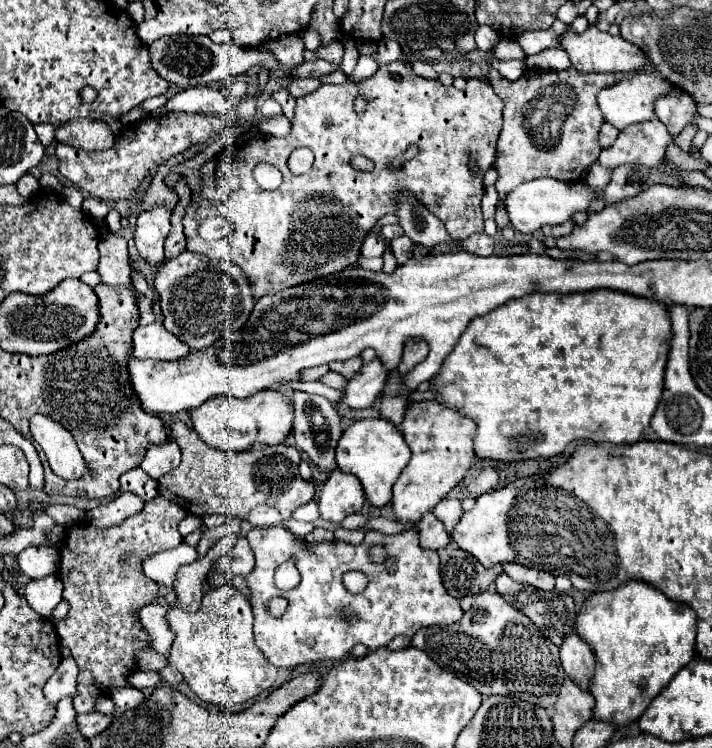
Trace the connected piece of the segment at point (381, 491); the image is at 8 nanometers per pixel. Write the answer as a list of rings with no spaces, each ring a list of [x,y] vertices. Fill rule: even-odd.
[[[362,418],[350,424],[336,446],[336,464],[344,472],[352,472],[360,478],[364,494],[370,504],[384,506],[392,498],[392,486],[400,476],[402,468],[410,460],[410,448],[402,432],[386,418]]]

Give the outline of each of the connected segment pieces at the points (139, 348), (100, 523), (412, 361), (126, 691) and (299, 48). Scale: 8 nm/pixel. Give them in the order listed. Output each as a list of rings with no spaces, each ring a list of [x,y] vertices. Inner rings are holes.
[[[162,322],[138,326],[132,336],[132,358],[154,360],[180,360],[188,356],[188,346],[170,334]]]
[[[122,492],[118,494],[112,502],[108,504],[102,504],[94,510],[90,510],[86,516],[88,516],[88,522],[94,526],[94,528],[100,528],[100,530],[108,530],[110,526],[116,526],[120,522],[124,522],[128,516],[134,516],[136,512],[140,512],[144,508],[144,502],[132,494],[132,492]],[[124,500],[128,500],[130,504],[124,504]]]
[[[410,338],[404,344],[404,354],[402,354],[402,362],[398,366],[398,374],[406,376],[416,364],[420,364],[424,358],[428,356],[428,344],[422,338]]]
[[[124,686],[124,688],[116,688],[110,692],[112,702],[120,708],[120,710],[130,710],[134,706],[138,706],[144,700],[144,694],[132,686]]]
[[[300,34],[278,36],[276,40],[266,40],[264,44],[258,46],[258,50],[274,54],[278,58],[278,62],[284,66],[298,66],[304,62],[304,58],[302,58],[304,42],[302,42]]]

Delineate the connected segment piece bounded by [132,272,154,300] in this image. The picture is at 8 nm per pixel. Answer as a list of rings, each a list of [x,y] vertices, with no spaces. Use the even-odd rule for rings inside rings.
[[[132,272],[132,280],[134,280],[134,288],[136,288],[140,294],[148,296],[150,300],[154,300],[154,290],[148,286],[146,278],[144,278],[140,272]]]

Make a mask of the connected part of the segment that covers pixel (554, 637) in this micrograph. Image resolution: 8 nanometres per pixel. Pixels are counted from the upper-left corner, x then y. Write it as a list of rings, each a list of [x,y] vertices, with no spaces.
[[[500,574],[494,584],[496,584],[496,592],[500,596],[504,596],[504,600],[508,600],[508,604],[512,604],[516,610],[524,612],[540,628],[540,632],[544,632],[544,636],[548,636],[548,640],[552,640],[556,646],[562,644],[562,640],[568,632],[574,632],[576,608],[574,608],[572,598],[566,592],[556,592],[556,590],[542,592],[542,590],[536,590],[532,586],[518,584],[506,574]]]

